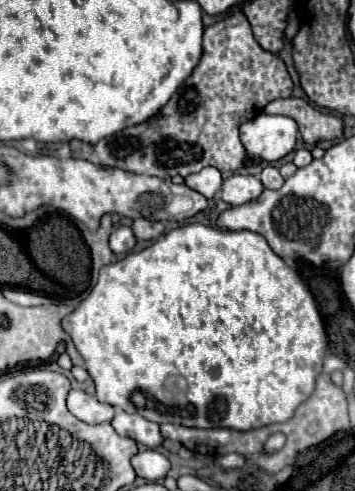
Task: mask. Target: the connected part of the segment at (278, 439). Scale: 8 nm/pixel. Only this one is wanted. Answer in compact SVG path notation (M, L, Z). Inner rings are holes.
M275 433L275 435L271 435L271 437L265 441L265 453L267 453L267 455L273 455L273 453L277 453L283 445L285 445L285 435Z

